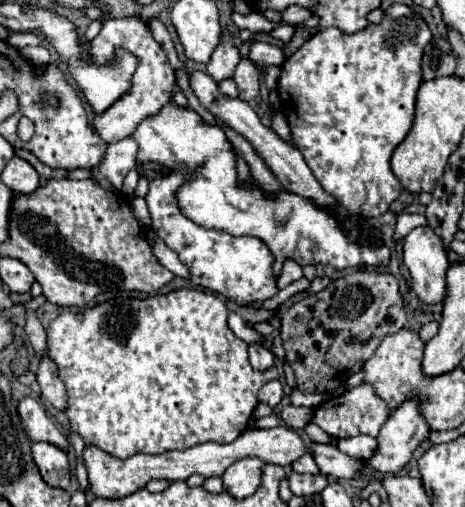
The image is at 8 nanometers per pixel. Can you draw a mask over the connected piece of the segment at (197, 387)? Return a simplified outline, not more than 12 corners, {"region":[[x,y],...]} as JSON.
{"region":[[193,288],[59,314],[49,358],[85,446],[233,442],[257,390]]}

